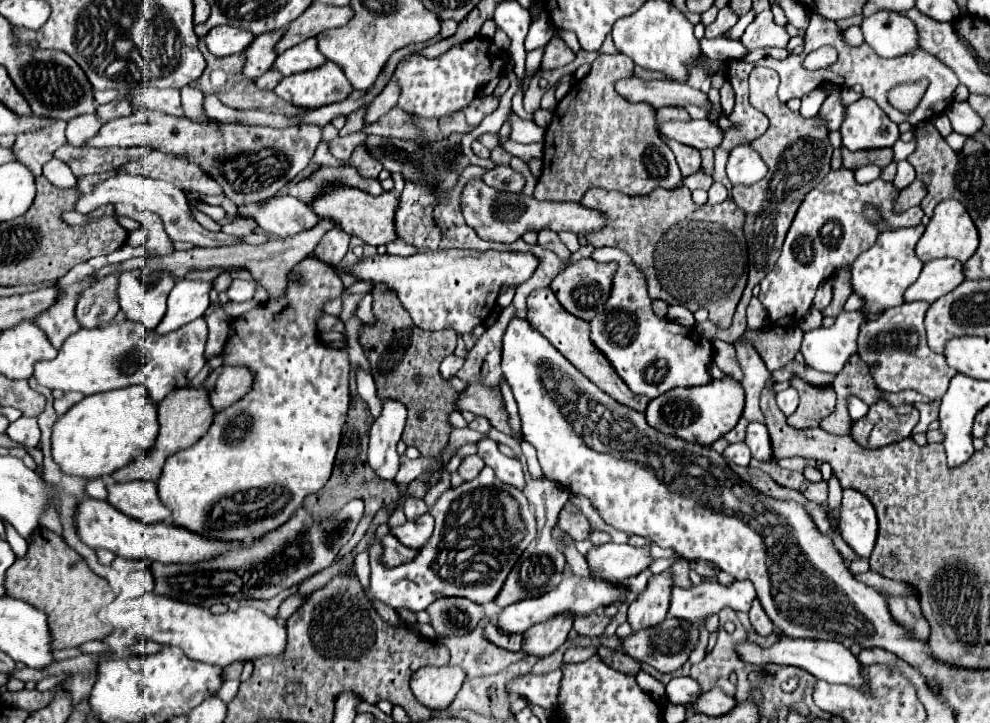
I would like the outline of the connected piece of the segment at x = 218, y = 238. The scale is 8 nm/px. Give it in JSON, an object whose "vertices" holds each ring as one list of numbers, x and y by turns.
{"vertices":[[130,174,110,176,92,194,88,194,88,196,82,194,78,198,78,202,76,202,76,210,82,212,82,214,90,214,90,212,94,212,100,206,120,204,120,202,134,204,140,211,149,210,150,212,156,212,164,220,166,234,170,236,172,242,182,240,182,242,190,242,194,246,230,246,230,244,242,244,242,238,234,238,234,236,228,236,224,232,210,232,202,224,198,224,194,220,194,216,190,214,186,194,182,190,178,190,174,184,164,182,164,180,146,178,146,176,130,176]]}

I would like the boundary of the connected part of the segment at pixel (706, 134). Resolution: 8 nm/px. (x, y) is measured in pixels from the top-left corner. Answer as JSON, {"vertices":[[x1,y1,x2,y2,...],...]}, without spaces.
{"vertices":[[688,120,688,122,666,122,660,126,660,132,686,146,702,148,716,148,724,138,724,130,712,120]]}

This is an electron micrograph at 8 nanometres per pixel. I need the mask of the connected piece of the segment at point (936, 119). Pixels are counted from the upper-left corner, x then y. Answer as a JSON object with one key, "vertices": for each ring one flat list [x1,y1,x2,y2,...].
{"vertices":[[945,113,934,115,930,119,930,122,932,122,934,126,936,126,937,130,940,132,940,134,943,137,946,137,953,131,951,127,951,123]]}

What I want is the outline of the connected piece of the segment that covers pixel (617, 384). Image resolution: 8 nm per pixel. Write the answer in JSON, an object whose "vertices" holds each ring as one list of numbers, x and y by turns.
{"vertices":[[542,288,542,290,534,290,528,296,528,322,538,328,538,332,542,332,542,336,548,338,548,342,568,360,572,362,586,378,590,378,602,392,606,392,608,396,612,396,614,400,618,400,620,404,626,404,628,408,634,408,638,412,646,410,646,404,650,402,650,398,646,396,638,396,634,392,630,392,630,388,626,388,626,382,614,372,614,366,606,360,606,356,602,356,602,352,598,352,598,348,594,348,594,342,590,340,590,322,580,320,576,316,570,316,570,312,566,312,562,308,562,304,556,300,554,292,550,288]]}

